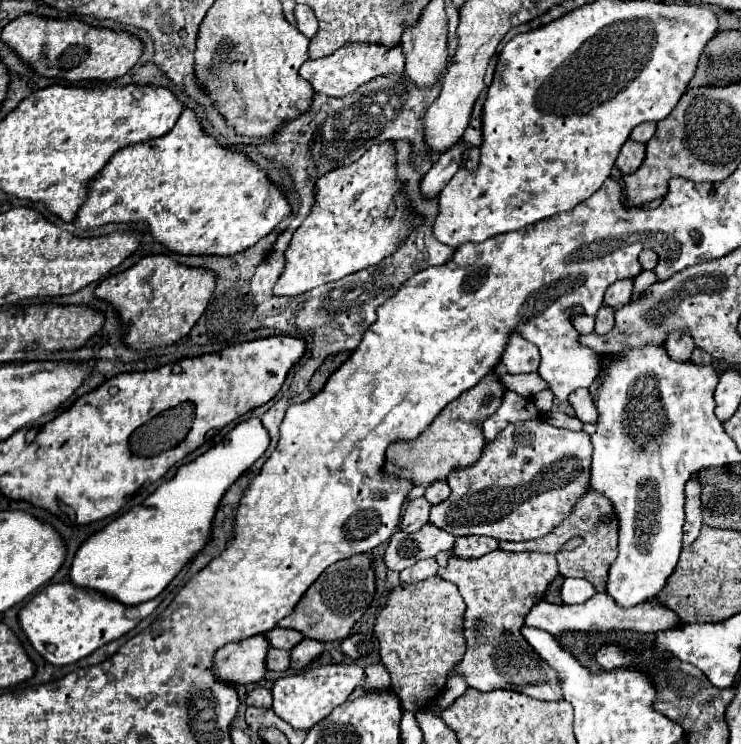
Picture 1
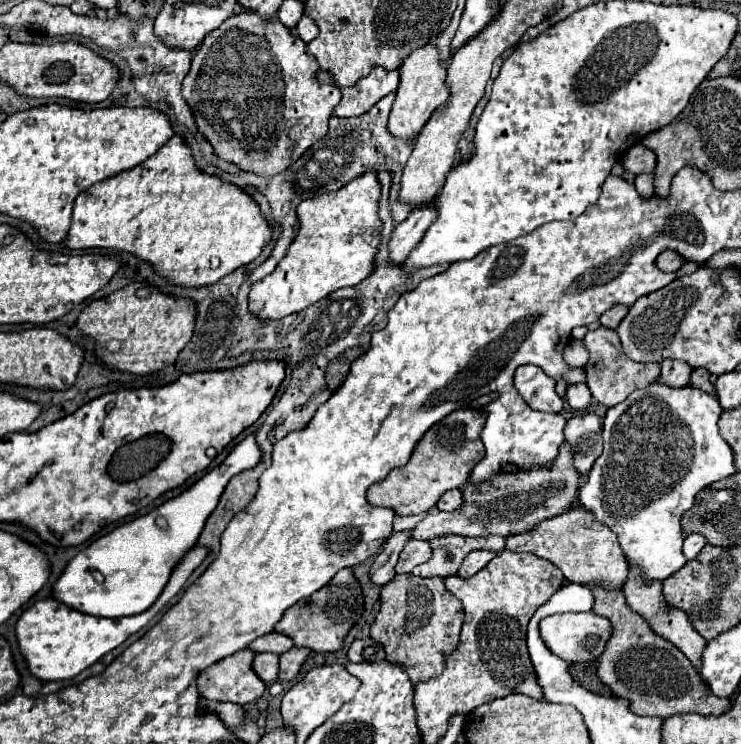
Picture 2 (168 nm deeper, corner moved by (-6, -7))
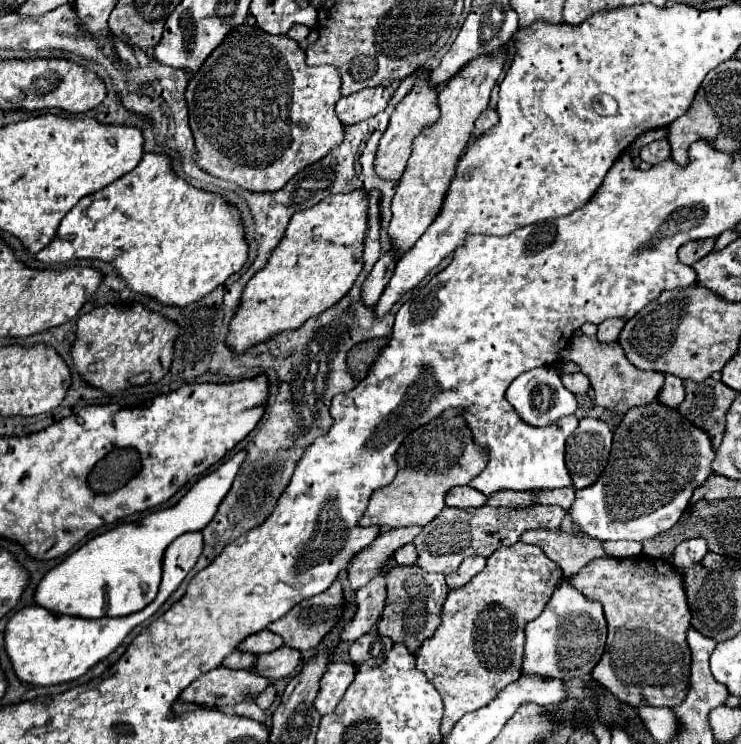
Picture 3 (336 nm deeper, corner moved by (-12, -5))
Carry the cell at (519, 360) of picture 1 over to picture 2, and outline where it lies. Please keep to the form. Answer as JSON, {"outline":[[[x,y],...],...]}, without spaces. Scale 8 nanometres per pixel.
{"outline":[[[522,365],[514,373],[514,387],[530,409],[544,413],[560,413],[564,409],[562,397],[554,389],[556,381],[536,365]]]}

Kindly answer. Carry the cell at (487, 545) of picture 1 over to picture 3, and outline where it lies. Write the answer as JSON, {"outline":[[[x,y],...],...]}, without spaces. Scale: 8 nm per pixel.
{"outline":[[[468,557],[462,561],[462,565],[458,567],[458,571],[454,571],[452,575],[446,577],[446,583],[450,589],[454,587],[462,587],[466,585],[474,575],[478,575],[482,569],[486,567],[486,557]]]}

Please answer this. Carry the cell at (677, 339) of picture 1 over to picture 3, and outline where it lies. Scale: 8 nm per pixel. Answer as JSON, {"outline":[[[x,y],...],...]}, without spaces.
{"outline":[[[666,375],[666,381],[662,385],[662,391],[658,395],[658,401],[668,405],[668,407],[678,407],[686,397],[686,389],[680,377],[676,375]]]}

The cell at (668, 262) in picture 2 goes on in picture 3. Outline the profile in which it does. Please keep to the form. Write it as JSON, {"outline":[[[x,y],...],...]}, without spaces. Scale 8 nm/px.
{"outline":[[[706,239],[706,241],[690,241],[686,245],[682,245],[678,249],[678,259],[684,265],[694,265],[696,261],[700,261],[702,257],[706,257],[714,247],[714,239]]]}

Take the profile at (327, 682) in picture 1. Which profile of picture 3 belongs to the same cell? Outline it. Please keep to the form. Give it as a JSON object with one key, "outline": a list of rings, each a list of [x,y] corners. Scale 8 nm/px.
{"outline":[[[340,661],[328,663],[326,673],[320,679],[320,691],[314,699],[314,707],[320,715],[328,715],[336,709],[346,689],[354,681],[354,673],[356,669],[352,667],[352,663],[340,663]]]}

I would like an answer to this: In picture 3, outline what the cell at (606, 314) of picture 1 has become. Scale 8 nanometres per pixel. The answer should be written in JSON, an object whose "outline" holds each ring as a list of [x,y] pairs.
{"outline":[[[574,337],[570,347],[562,351],[560,361],[574,361],[580,365],[580,371],[590,379],[592,389],[594,389],[594,399],[598,405],[610,409],[616,415],[622,415],[634,405],[648,405],[650,401],[656,399],[660,393],[660,387],[664,383],[664,375],[656,371],[642,371],[628,363],[622,347],[618,341],[612,343],[602,343],[596,337]]]}

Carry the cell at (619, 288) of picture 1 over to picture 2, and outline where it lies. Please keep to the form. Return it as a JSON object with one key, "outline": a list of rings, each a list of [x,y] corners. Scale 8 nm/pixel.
{"outline":[[[622,305],[612,307],[612,309],[608,309],[608,311],[600,317],[600,323],[602,323],[602,327],[606,327],[606,329],[616,329],[618,323],[626,317],[626,313],[628,313],[628,307],[622,307]]]}

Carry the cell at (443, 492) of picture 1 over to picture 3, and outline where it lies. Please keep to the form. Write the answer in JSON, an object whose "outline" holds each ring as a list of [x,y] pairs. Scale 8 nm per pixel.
{"outline":[[[464,485],[464,487],[452,487],[446,495],[446,505],[448,507],[458,507],[458,509],[470,509],[470,507],[480,507],[486,503],[486,495]]]}

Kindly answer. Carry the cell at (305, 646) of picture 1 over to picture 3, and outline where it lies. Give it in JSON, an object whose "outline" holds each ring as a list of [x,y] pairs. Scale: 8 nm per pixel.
{"outline":[[[280,647],[272,653],[264,653],[258,657],[256,663],[256,673],[266,677],[266,679],[284,679],[294,675],[296,667],[300,665],[300,651],[292,647]]]}

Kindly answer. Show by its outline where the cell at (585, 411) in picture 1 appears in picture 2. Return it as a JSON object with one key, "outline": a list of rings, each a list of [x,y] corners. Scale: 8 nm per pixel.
{"outline":[[[578,383],[578,385],[570,385],[566,389],[566,401],[574,411],[582,411],[588,407],[590,403],[590,389],[586,387],[586,383]]]}

